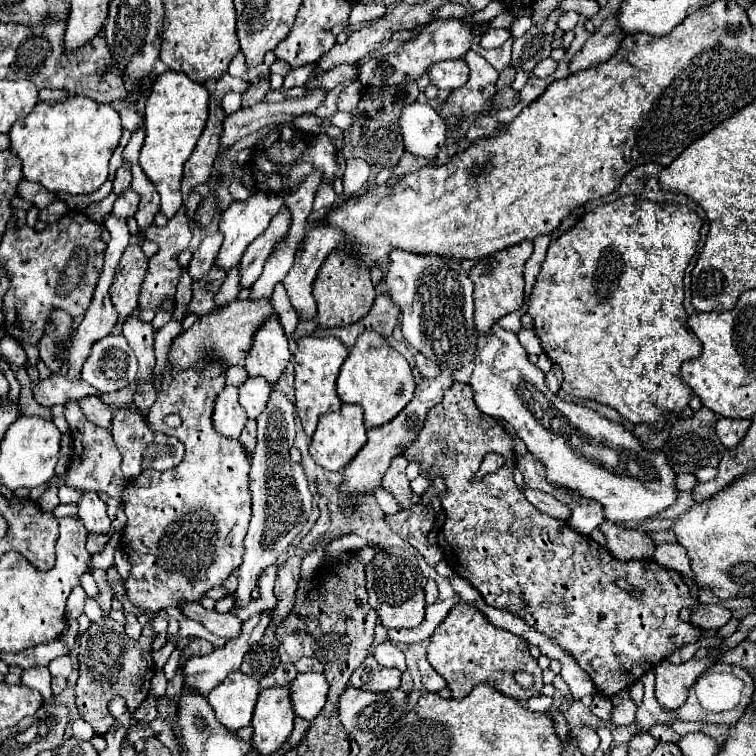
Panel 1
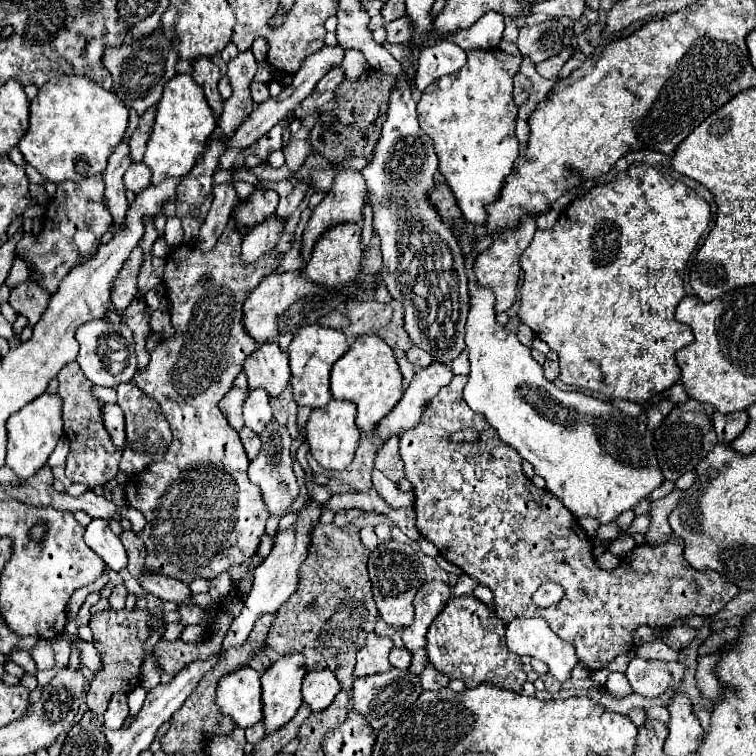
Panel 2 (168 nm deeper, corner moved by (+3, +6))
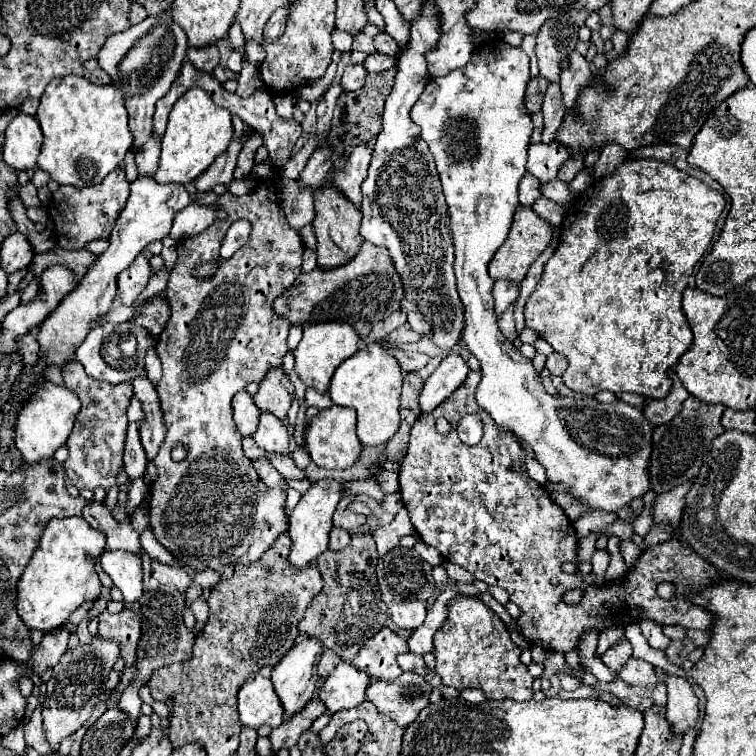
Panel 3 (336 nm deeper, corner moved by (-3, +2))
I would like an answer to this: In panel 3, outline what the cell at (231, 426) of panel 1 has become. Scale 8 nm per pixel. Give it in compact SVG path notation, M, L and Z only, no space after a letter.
M239 391L233 397L233 411L235 411L235 423L241 431L241 435L253 435L259 425L259 409L253 403L253 397L245 391Z

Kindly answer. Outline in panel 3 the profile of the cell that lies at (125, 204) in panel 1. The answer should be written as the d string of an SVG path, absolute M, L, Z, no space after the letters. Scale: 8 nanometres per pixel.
M151 135L151 139L143 147L139 147L137 157L135 157L139 175L143 175L143 173L155 175L155 169L159 165L159 153L161 153L161 137Z

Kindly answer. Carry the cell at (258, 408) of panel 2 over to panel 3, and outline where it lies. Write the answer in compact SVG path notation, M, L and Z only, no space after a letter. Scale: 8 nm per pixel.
M261 413L261 421L253 439L267 453L281 453L281 455L289 453L287 427L279 419L271 417L271 413Z

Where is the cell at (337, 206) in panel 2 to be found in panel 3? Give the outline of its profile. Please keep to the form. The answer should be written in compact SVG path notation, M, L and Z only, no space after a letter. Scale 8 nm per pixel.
M367 143L353 147L345 167L341 171L335 171L333 175L333 185L341 189L345 197L351 199L353 205L359 207L361 201L361 183L367 177L367 167L371 161L371 149Z

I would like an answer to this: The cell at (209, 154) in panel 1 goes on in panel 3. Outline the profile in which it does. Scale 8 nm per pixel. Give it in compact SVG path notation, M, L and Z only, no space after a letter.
M205 45L201 49L187 47L187 59L197 69L203 69L205 73L213 73L215 65L219 63L219 49L217 49L217 45Z

